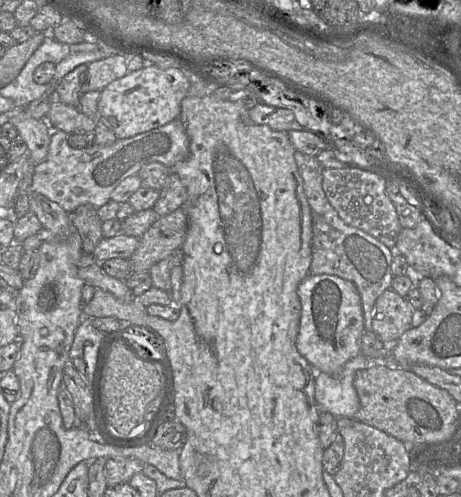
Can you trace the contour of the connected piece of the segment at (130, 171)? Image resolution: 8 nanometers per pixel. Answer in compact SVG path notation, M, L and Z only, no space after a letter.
M179 118L148 132L117 139L110 146L93 144L85 148L72 148L67 138L68 134L64 131L51 131L47 157L34 166L31 191L57 203L68 214L81 205L90 204L96 209L105 205L111 200L117 185L128 176L137 174L144 165L159 162L171 170L189 154L189 138Z

